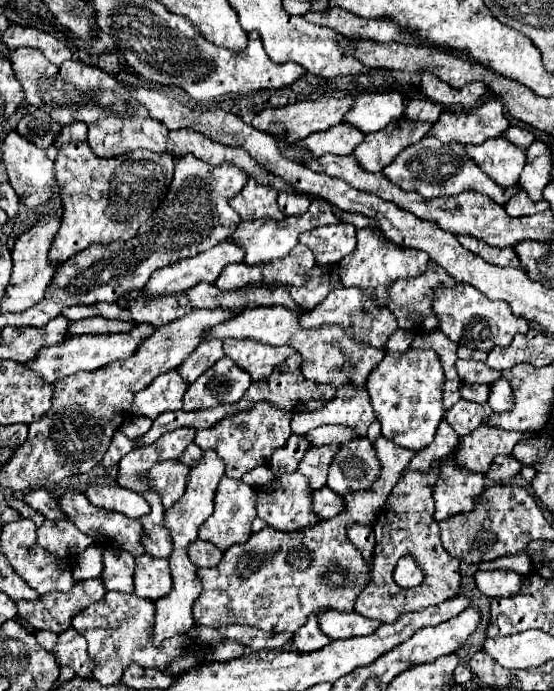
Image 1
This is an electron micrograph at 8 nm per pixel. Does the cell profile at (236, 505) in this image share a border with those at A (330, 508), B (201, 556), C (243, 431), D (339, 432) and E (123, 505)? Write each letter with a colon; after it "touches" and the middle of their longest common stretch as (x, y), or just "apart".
A: apart
B: touches (212, 544)
C: touches (232, 477)
D: apart
E: apart

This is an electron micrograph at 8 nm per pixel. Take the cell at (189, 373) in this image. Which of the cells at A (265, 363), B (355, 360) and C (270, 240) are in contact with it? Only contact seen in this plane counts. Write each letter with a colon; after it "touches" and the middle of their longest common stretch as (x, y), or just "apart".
A: touches (223, 348)
B: touches (213, 337)
C: apart

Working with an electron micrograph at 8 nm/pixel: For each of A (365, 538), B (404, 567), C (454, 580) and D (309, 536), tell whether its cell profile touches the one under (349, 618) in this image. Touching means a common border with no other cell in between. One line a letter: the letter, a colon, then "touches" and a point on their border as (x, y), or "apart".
A: apart
B: apart
C: touches (367, 616)
D: touches (341, 610)

